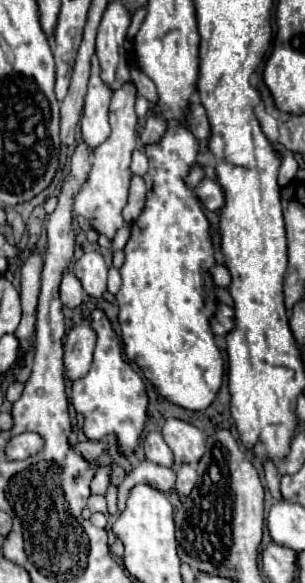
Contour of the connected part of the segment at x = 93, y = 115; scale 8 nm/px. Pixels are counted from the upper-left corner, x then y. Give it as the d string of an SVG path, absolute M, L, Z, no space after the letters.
M96 57L92 61L94 61L92 77L90 77L88 93L86 93L86 101L84 101L80 137L90 149L96 149L110 135L110 125L106 121L106 109L110 105L112 89L100 79L100 65L98 65Z

